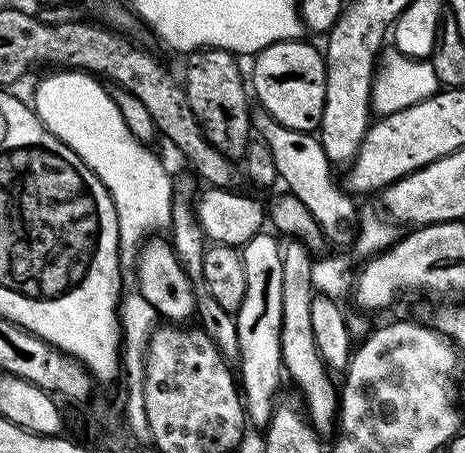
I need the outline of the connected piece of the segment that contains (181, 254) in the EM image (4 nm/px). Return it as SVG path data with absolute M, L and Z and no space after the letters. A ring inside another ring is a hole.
M180 194L175 195L172 201L171 208L170 243L179 258L179 262L190 278L192 289L195 294L196 316L199 325L203 328L208 337L218 346L220 353L225 360L234 362L239 359L240 347L238 346L238 334L236 320L233 313L219 306L214 299L214 294L210 291L210 286L206 285L205 275L202 271L202 258L206 247L206 237L196 219L195 209L193 208L191 199L188 200Z

